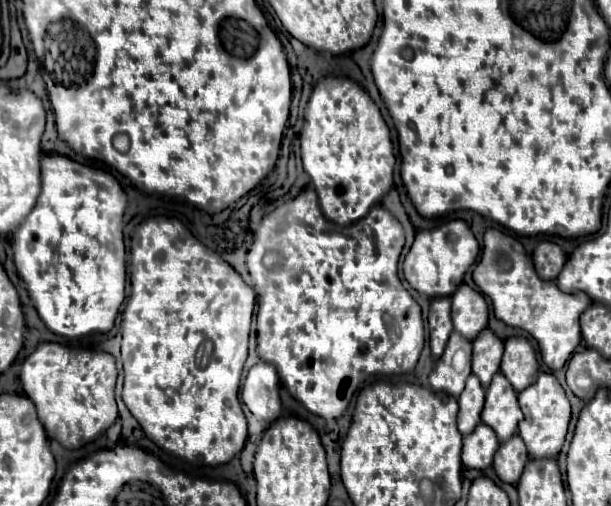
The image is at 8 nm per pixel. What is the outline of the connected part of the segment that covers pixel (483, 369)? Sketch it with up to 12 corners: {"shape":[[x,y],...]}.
{"shape":[[490,329],[472,341],[472,373],[486,389],[504,343]]}

